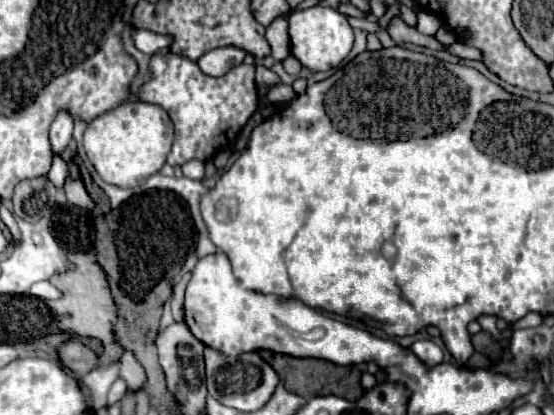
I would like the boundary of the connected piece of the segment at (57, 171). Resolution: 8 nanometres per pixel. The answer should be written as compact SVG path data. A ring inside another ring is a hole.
M53 157L53 165L51 165L47 177L55 187L63 187L65 177L67 177L67 163L61 157Z

